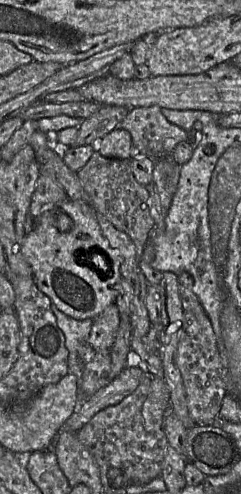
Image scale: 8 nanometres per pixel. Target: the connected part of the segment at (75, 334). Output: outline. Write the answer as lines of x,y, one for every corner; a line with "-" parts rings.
52,304
58,327
65,336
65,346
69,351
68,371
77,377
79,395
81,396
82,376
85,364
81,359
82,346
88,343
94,319
77,320
60,311

